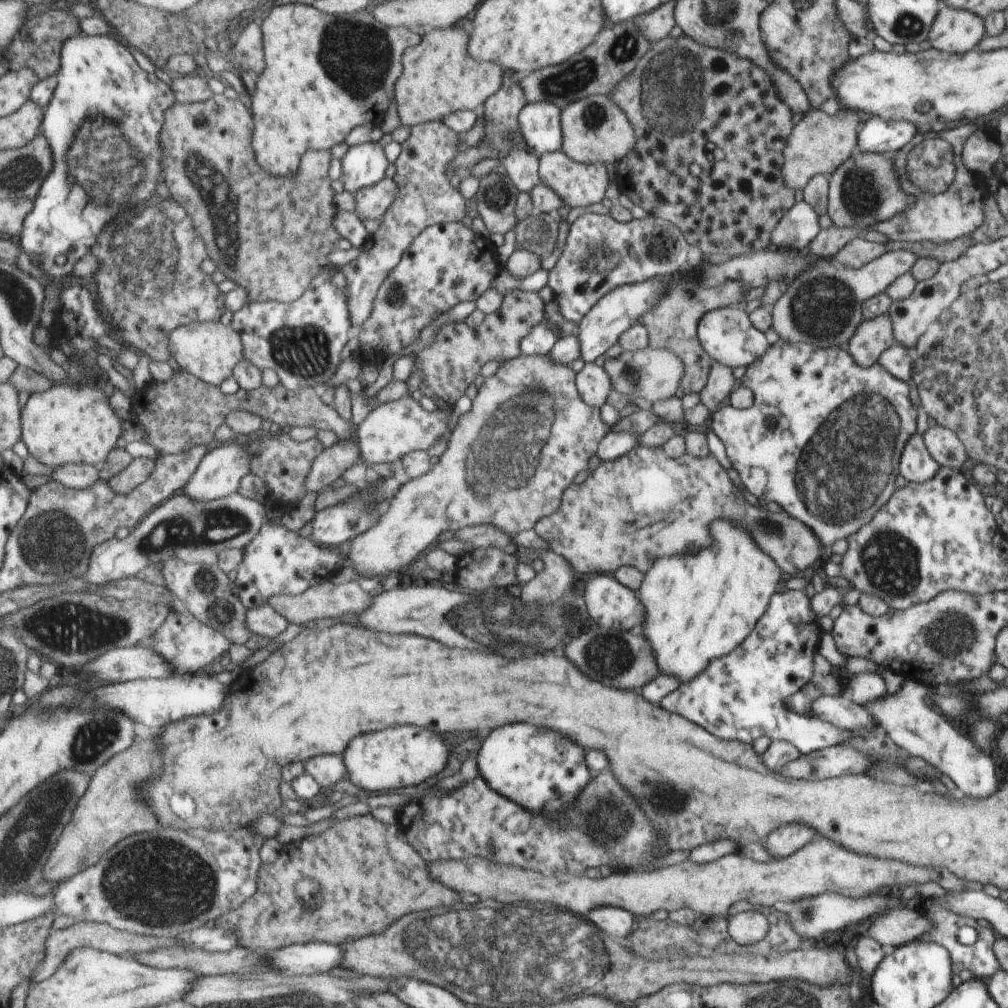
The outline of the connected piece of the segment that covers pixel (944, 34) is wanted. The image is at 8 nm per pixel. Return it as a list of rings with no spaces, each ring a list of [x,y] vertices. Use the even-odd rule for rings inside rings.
[[[941,3],[940,12],[931,26],[930,44],[940,52],[952,54],[964,54],[974,49],[979,44],[980,38],[984,36],[984,20],[974,11],[956,9]]]

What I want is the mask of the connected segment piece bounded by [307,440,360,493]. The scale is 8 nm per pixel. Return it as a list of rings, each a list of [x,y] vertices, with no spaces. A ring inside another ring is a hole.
[[[340,440],[337,445],[326,449],[316,461],[315,469],[308,478],[310,492],[321,493],[332,487],[338,478],[343,478],[344,472],[358,462],[360,452],[358,444],[353,441]]]

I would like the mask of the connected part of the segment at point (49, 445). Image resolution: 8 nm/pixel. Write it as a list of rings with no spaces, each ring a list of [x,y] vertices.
[[[97,381],[96,385],[82,383],[55,383],[52,388],[44,392],[37,392],[30,396],[23,408],[23,438],[30,453],[40,462],[53,469],[68,463],[86,463],[102,466],[116,448],[123,444],[124,419],[114,410],[110,396],[106,394],[104,384]]]

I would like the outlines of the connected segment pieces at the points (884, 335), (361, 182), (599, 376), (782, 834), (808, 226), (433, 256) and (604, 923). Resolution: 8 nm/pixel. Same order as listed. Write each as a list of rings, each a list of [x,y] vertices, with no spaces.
[[[886,314],[863,321],[846,348],[856,362],[869,367],[878,364],[882,354],[895,343],[893,320]]]
[[[368,141],[351,146],[342,160],[344,190],[355,194],[362,187],[382,180],[390,164],[385,148],[378,141]]]
[[[589,362],[577,373],[576,384],[581,397],[593,407],[601,407],[607,402],[613,386],[603,366]]]
[[[792,824],[776,830],[776,834],[772,834],[772,838],[768,838],[768,842],[764,842],[763,847],[769,851],[770,858],[781,859],[790,857],[791,854],[802,849],[812,838],[814,838],[812,828]]]
[[[806,201],[796,202],[773,231],[774,248],[793,252],[807,251],[809,244],[821,231],[819,214]]]
[[[462,221],[426,227],[380,285],[370,316],[359,328],[359,346],[382,352],[382,356],[400,354],[418,338],[418,330],[428,322],[459,302],[475,301],[490,289],[498,268],[492,244],[474,234]]]
[[[601,906],[592,909],[588,917],[604,932],[612,935],[616,940],[623,941],[633,931],[636,917],[627,910],[618,907]]]

